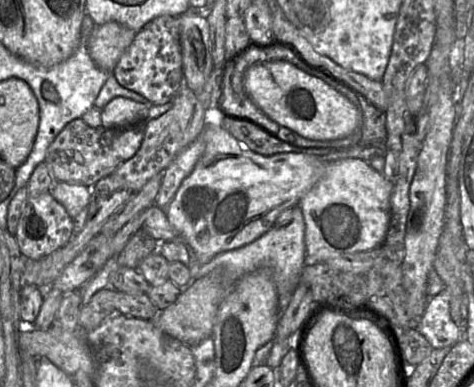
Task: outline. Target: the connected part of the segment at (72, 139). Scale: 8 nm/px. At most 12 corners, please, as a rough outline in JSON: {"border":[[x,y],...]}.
{"border":[[69,122],[47,149],[55,181],[92,187],[140,148],[145,123]]}

